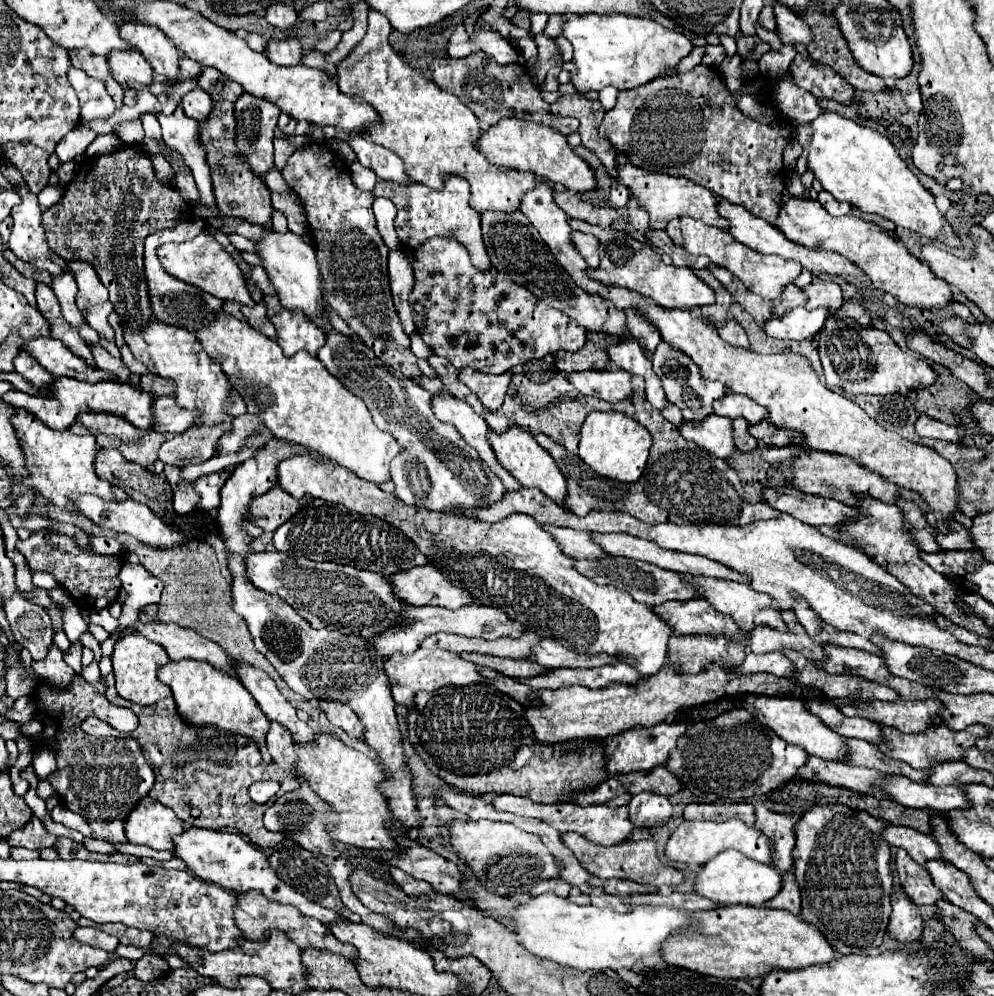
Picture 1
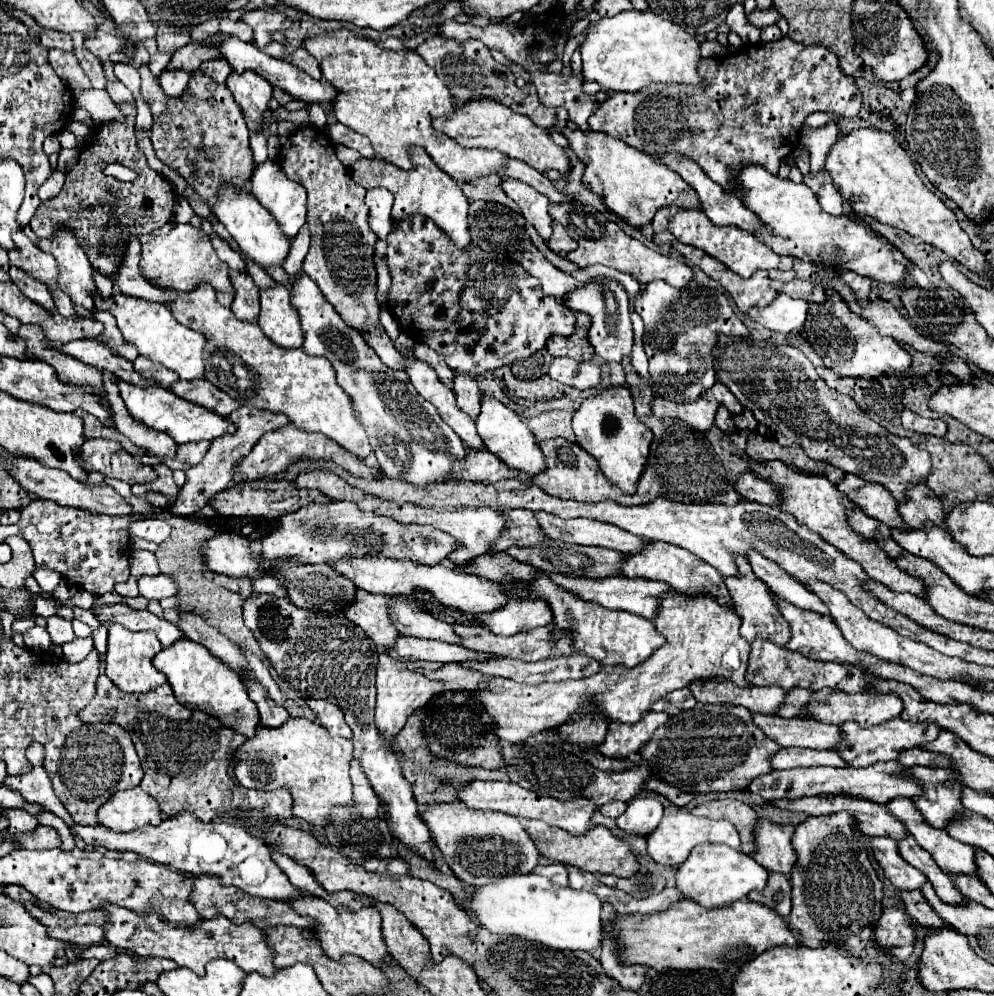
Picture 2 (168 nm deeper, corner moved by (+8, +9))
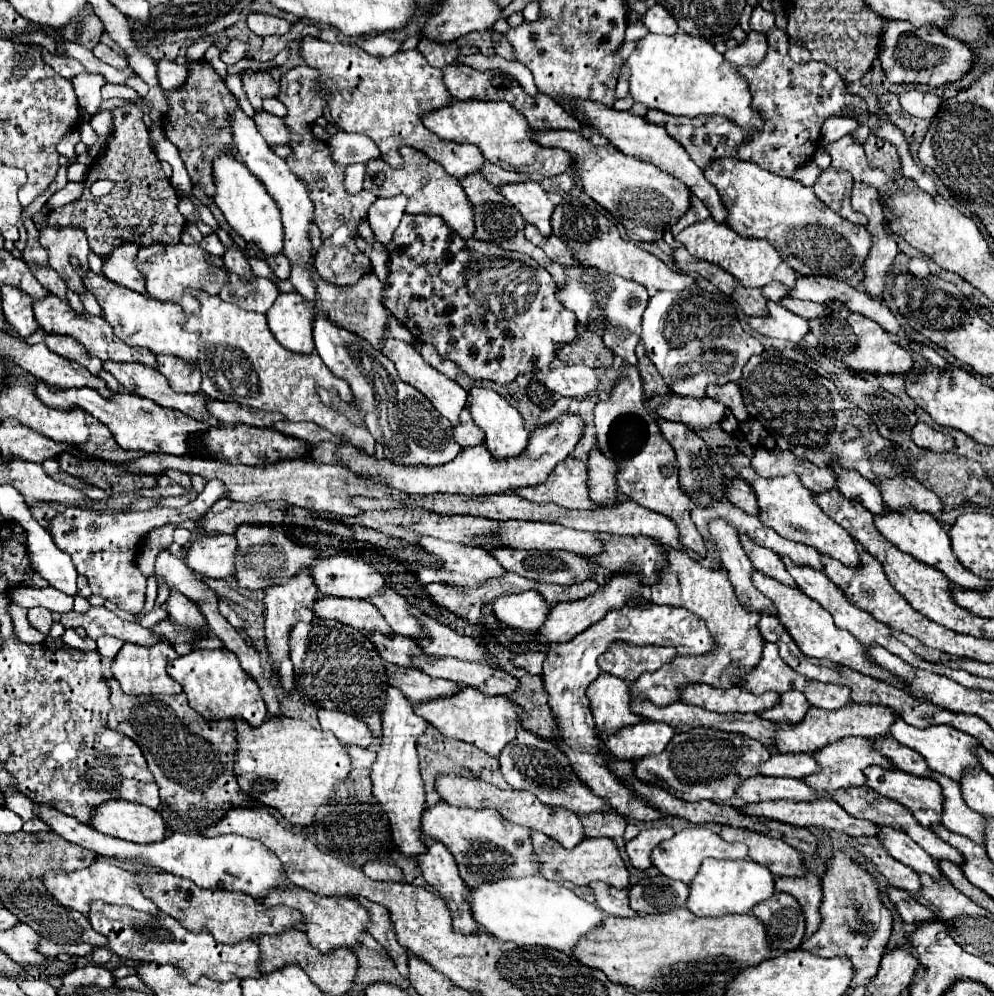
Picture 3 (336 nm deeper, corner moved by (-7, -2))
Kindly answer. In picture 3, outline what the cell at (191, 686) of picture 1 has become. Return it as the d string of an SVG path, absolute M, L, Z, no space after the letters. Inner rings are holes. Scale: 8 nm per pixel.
M195 649L167 665L167 673L181 683L189 705L205 719L243 719L259 727L267 719L267 705L261 699L257 683L241 669L239 659L227 649Z

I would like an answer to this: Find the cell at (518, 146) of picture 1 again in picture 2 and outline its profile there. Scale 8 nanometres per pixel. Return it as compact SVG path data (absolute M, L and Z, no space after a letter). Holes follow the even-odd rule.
M486 98L486 100L468 100L466 104L454 104L454 114L450 118L438 118L432 122L432 128L454 138L464 148L494 148L504 156L518 158L538 172L558 170L568 172L570 164L560 146L556 146L548 134L548 130L532 124L526 116L512 112L508 106Z

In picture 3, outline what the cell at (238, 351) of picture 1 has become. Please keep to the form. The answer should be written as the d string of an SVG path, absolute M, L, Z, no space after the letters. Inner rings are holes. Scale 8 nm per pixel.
M199 291L197 295L199 303L201 303L201 311L197 315L191 315L185 323L187 331L199 333L201 343L199 343L199 367L201 367L201 375L203 375L203 383L201 383L201 391L211 397L211 399L219 399L219 401L233 401L239 405L249 405L255 409L263 409L263 411L277 411L281 415L285 415L289 421L311 421L327 431L331 431L333 435L341 437L343 441L359 447L361 451L365 451L367 455L375 455L375 439L371 437L371 433L363 427L363 425L355 425L351 423L345 415L337 413L335 409L327 407L321 397L319 397L319 389L327 389L327 391L335 391L345 403L353 403L353 393L349 389L349 383L335 377L319 359L317 353L309 353L309 355L301 355L301 353L293 353L285 347L281 347L273 333L267 327L267 319L261 313L253 313L247 309L241 309L237 305L225 303L221 301L217 295L209 295Z

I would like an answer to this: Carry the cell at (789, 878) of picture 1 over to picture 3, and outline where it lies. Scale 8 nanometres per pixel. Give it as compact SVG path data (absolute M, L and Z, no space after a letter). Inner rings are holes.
M775 893L771 899L753 907L753 915L759 917L775 949L797 949L805 933L805 915L799 901L787 893Z

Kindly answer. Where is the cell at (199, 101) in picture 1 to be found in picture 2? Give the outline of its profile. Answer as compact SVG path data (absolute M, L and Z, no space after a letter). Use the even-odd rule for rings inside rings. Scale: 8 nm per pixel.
M162 70L158 80L160 80L162 90L168 96L180 96L184 92L184 86L188 86L190 74L182 72L182 70Z

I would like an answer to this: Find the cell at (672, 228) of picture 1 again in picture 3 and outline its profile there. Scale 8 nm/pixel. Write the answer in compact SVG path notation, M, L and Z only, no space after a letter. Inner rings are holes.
M693 195L693 197L691 197L691 209L689 209L689 213L683 215L683 219L673 227L673 231L679 233L679 231L685 229L687 225L693 225L693 223L697 223L697 221L703 221L703 219L707 219L707 217L709 217L707 207L703 205L703 201L699 201L699 199Z

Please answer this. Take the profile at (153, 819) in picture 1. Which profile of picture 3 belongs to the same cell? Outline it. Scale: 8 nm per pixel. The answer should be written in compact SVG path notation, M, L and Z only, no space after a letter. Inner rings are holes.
M107 801L93 811L91 827L97 831L135 843L155 843L165 839L165 819L159 811L131 801Z

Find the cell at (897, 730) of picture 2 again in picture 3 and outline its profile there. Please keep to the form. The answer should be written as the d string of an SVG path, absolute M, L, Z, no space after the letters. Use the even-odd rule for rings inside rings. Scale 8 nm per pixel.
M845 737L837 743L823 747L813 757L815 757L815 761L819 761L821 771L815 773L815 775L809 775L805 781L811 787L815 787L817 791L837 791L837 789L863 785L865 783L863 771L871 765L879 765L883 769L893 769L893 763L875 749L875 739L867 739L867 737Z

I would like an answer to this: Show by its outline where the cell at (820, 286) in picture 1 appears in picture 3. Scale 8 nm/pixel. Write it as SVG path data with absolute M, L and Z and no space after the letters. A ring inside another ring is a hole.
M783 297L781 299L781 305L805 319L815 319L815 317L821 317L825 315L829 309L827 305L823 303L813 303L813 301L799 301L799 299L791 299L791 297Z

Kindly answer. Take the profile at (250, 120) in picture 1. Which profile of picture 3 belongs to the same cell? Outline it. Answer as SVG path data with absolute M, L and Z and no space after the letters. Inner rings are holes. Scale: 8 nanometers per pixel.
M245 73L243 91L255 111L263 111L263 99L277 97L279 83L269 73Z

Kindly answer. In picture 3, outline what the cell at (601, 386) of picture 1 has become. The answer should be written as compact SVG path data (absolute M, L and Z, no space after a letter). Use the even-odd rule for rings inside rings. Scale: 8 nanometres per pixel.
M559 365L549 371L533 373L533 379L545 383L547 389L563 397L585 397L599 387L595 371L587 365Z

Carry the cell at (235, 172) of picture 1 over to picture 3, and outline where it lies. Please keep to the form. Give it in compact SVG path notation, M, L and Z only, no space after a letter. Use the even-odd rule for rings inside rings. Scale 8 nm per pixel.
M197 61L189 65L189 79L183 89L165 91L171 111L163 115L163 131L167 139L179 149L181 159L187 167L187 173L207 197L215 197L215 183L213 183L213 161L219 155L235 157L235 141L231 135L231 121L229 115L239 107L237 99L225 87L223 79L215 73L215 69L207 61Z

